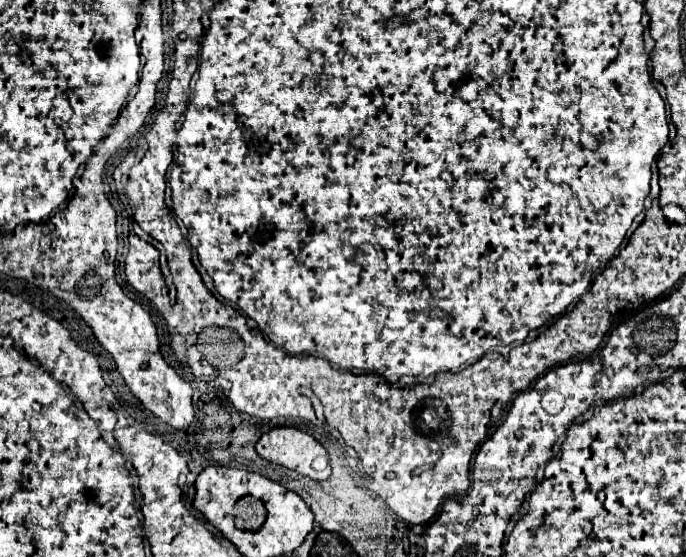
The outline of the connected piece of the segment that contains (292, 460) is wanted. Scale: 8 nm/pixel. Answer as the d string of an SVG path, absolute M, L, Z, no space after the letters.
M282 426L282 428L274 428L266 434L260 436L260 440L256 442L256 452L268 460L274 462L278 466L296 470L302 476L308 476L316 482L324 482L330 478L330 462L328 462L328 452L324 450L324 446L314 440L310 434L298 430L298 428L290 428L290 426Z

